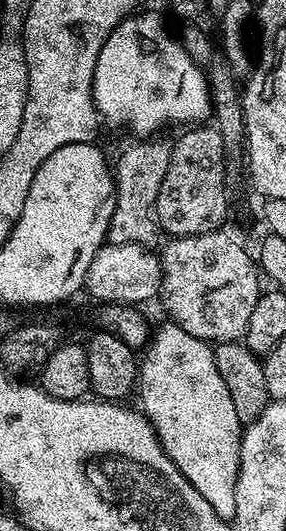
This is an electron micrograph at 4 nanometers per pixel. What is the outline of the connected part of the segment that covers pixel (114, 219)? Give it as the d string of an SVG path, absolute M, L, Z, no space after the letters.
M131 140L128 146L119 150L119 155L113 158L113 177L115 180L115 207L109 220L107 242L110 244L137 244L138 246L154 247L154 242L161 238L159 221L155 219L157 192L161 192L161 180L165 180L165 172L169 172L172 143L151 142L155 140Z

